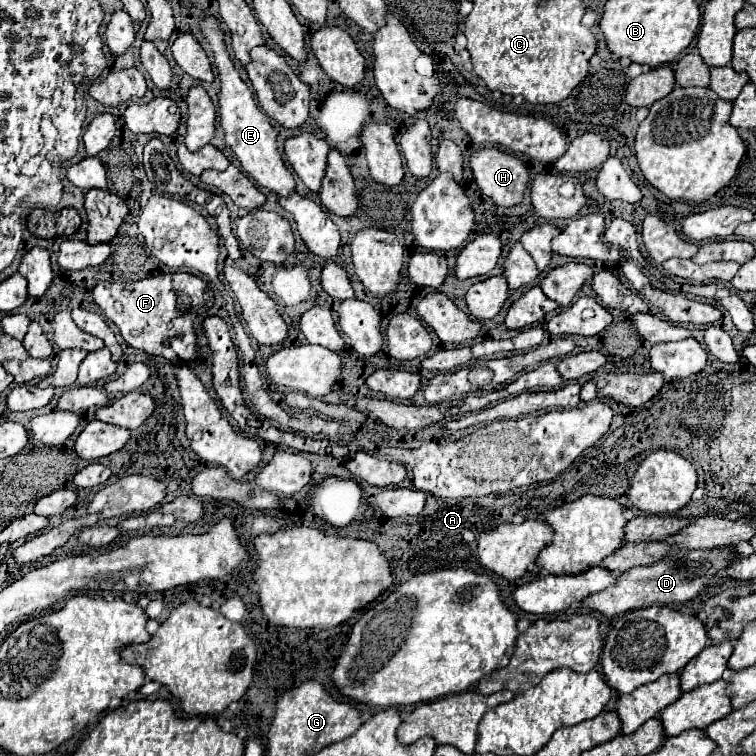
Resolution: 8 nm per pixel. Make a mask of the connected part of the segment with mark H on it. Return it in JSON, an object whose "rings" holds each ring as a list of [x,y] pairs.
{"rings":[[[481,148],[471,154],[469,166],[473,170],[473,176],[481,194],[491,198],[497,206],[513,208],[523,202],[523,194],[531,182],[531,174],[529,174],[529,166],[521,158],[507,154],[503,150],[497,150],[497,148]]]}

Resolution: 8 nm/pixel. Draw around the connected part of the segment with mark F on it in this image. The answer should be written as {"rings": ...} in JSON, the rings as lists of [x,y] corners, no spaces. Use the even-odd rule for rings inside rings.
{"rings":[[[159,274],[131,284],[99,282],[93,290],[95,304],[105,312],[105,316],[119,328],[123,340],[137,350],[143,350],[153,356],[161,356],[169,362],[193,362],[199,358],[197,334],[193,330],[193,320],[201,310],[203,312],[213,304],[211,286],[193,274]],[[177,292],[185,292],[193,304],[187,314],[179,314],[175,308]]]}

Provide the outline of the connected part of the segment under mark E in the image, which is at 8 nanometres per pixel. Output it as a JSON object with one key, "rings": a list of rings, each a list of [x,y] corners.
{"rings":[[[211,16],[205,18],[203,20],[203,34],[211,44],[211,50],[215,54],[215,66],[219,70],[219,80],[221,80],[219,118],[221,118],[221,126],[225,130],[225,142],[231,146],[231,150],[239,158],[243,172],[253,176],[259,186],[275,192],[281,198],[291,196],[295,192],[295,180],[293,180],[291,170],[287,170],[287,166],[281,158],[281,152],[277,146],[277,132],[269,124],[267,116],[261,110],[257,110],[257,104],[255,104],[251,90],[247,88],[247,84],[241,80],[239,72],[235,70],[235,66],[225,50],[223,32],[219,30],[219,20],[215,20]]]}

